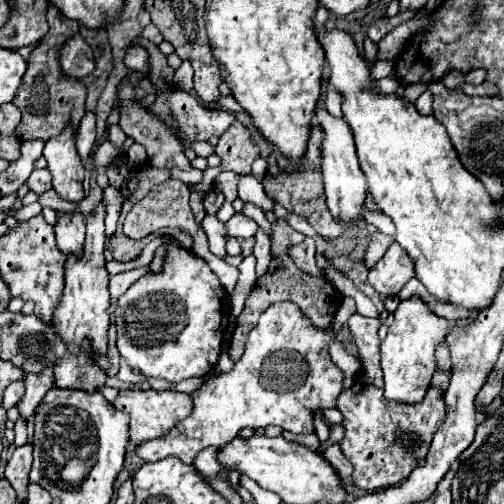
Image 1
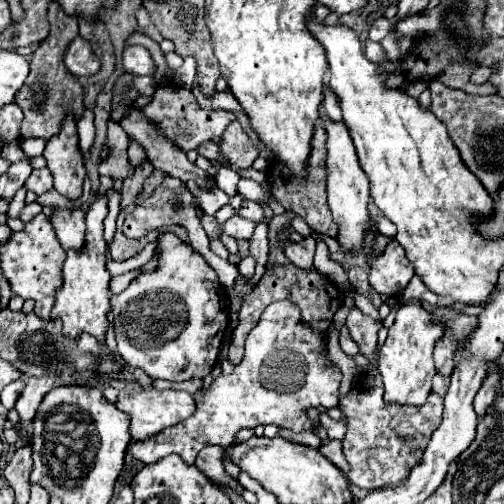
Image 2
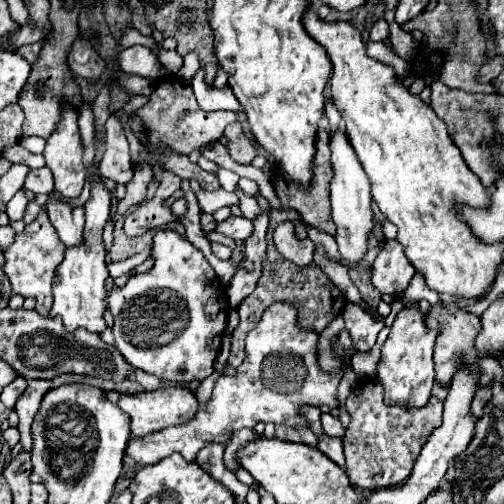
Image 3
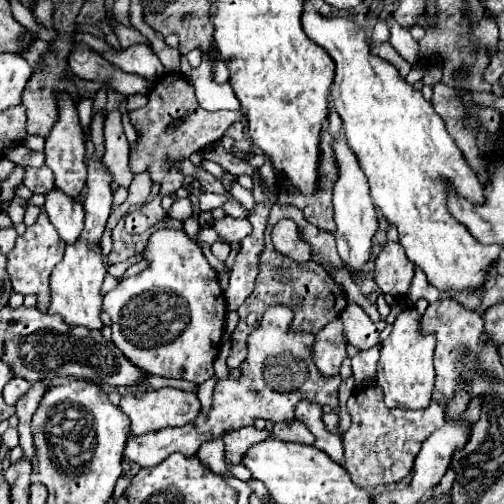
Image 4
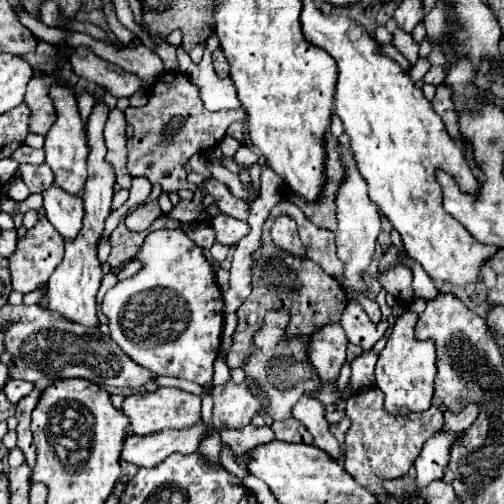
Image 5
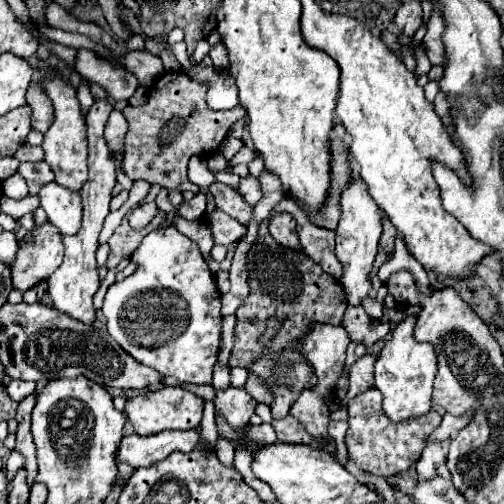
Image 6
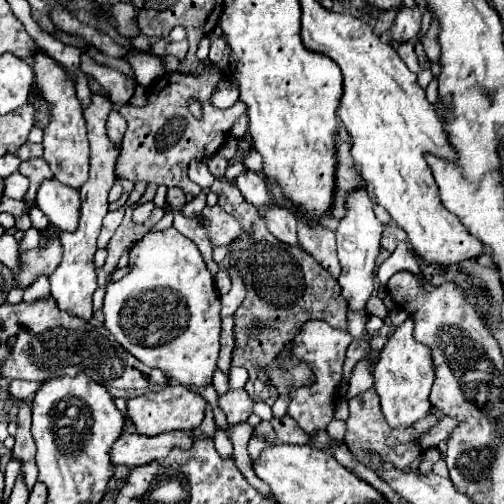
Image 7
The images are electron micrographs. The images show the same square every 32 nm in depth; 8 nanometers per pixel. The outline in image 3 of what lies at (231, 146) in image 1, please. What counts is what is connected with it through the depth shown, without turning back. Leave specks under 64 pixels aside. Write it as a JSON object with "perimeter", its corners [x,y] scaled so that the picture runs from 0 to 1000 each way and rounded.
{"perimeter":[[[476,242],[456,246],[456,250],[448,254],[444,270],[456,278],[452,302],[456,302],[456,310],[460,310],[468,321],[476,321],[476,325],[496,325],[496,321],[504,317],[504,310],[508,310],[508,290],[504,290],[504,282],[500,282],[496,274],[484,270]]]}

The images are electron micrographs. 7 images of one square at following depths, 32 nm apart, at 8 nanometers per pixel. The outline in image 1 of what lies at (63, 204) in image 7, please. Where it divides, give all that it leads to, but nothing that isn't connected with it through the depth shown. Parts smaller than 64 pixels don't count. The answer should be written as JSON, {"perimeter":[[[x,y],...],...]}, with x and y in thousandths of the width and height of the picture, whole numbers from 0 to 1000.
{"perimeter":[[[127,421],[123,429],[111,433],[111,476],[115,476],[115,492],[127,504],[163,504],[163,488],[167,488],[167,460],[171,460],[171,444],[167,444],[167,429],[159,421]]]}

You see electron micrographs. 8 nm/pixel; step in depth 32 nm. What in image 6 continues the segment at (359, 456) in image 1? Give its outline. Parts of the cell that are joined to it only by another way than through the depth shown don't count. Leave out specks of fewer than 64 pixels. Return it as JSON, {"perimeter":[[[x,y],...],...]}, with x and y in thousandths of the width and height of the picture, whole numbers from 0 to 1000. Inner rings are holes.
{"perimeter":[[[690,607],[683,623],[683,651],[702,679],[722,679],[726,687],[734,687],[774,659],[774,639],[758,635],[750,651],[734,651],[734,627],[722,619],[722,611]],[[734,770],[706,790],[690,798],[690,857],[687,857],[687,885],[694,901],[694,917],[687,933],[702,940],[714,956],[730,960],[730,952],[718,944],[718,937],[738,937],[746,944],[774,944],[810,933],[841,893],[841,873],[849,861],[873,841],[877,825],[865,813],[853,813],[849,821],[813,833],[806,841],[778,841],[758,813],[758,786],[746,778],[746,770]]]}

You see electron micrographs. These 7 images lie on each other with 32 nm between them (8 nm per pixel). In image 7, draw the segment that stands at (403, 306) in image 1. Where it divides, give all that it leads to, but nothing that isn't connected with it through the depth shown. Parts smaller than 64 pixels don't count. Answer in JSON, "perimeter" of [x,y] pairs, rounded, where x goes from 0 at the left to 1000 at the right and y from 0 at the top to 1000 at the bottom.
{"perimeter":[[[806,635],[782,655],[778,671],[754,698],[754,718],[742,734],[742,774],[754,786],[758,821],[774,849],[813,849],[825,833],[857,817],[857,802],[849,798],[849,782],[861,758],[857,706],[849,687],[821,675],[817,651],[817,635]]]}

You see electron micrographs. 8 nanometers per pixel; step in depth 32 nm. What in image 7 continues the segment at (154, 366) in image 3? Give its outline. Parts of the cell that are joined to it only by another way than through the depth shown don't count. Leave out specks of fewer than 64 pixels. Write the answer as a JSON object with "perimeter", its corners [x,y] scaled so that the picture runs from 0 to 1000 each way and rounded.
{"perimeter":[[[349,452],[298,460],[258,496],[254,536],[246,552],[210,563],[206,647],[282,722],[325,734],[341,754],[373,770],[421,766],[437,694],[437,591],[393,488]]]}

